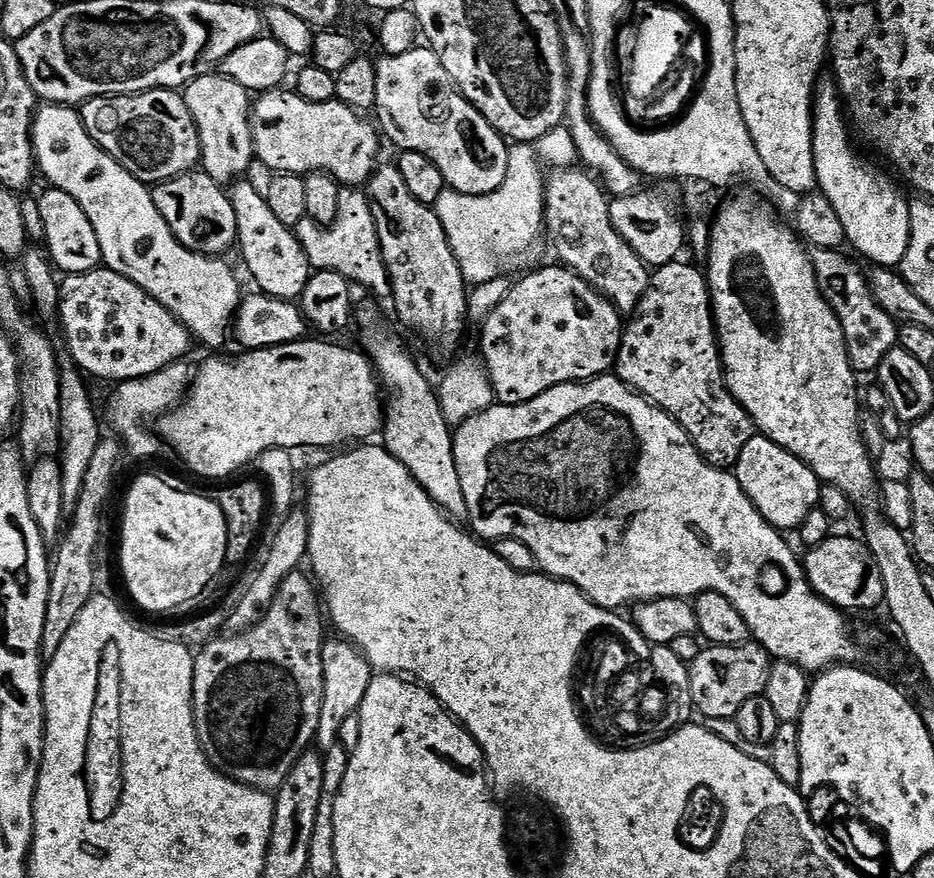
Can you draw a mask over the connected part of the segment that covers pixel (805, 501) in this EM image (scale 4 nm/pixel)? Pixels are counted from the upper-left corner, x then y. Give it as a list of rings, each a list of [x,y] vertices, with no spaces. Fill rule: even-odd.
[[[759,434],[746,442],[736,463],[734,475],[758,514],[762,514],[766,523],[777,530],[799,529],[806,514],[810,514],[810,510],[817,508],[820,503],[822,481],[801,460],[794,458],[794,454],[782,450],[782,446]]]

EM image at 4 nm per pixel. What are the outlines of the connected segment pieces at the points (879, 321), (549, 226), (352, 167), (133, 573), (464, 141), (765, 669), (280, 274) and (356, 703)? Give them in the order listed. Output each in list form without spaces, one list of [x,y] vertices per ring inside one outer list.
[[[812,248],[810,255],[816,271],[816,282],[822,298],[826,300],[842,328],[844,342],[852,369],[858,374],[875,373],[882,358],[898,344],[898,324],[886,310],[876,305],[872,289],[868,287],[868,276],[860,273],[856,264],[844,257],[845,253],[831,248]]]
[[[564,168],[547,177],[544,186],[544,228],[547,235],[548,232],[552,235],[552,244],[556,247],[557,258],[560,259],[557,261],[563,267],[578,274],[594,291],[605,296],[617,312],[631,314],[636,311],[642,294],[648,289],[650,269],[642,262],[642,258],[638,258],[638,254],[634,254],[634,250],[630,250],[618,230],[614,230],[608,209],[610,200],[605,189],[587,171],[576,168]]]
[[[273,90],[270,92],[265,92],[263,94],[257,95],[255,97],[254,103],[250,108],[250,119],[252,121],[252,137],[254,138],[254,146],[256,147],[255,159],[260,160],[268,168],[273,168],[271,171],[276,174],[283,174],[289,172],[295,176],[305,177],[309,172],[327,172],[328,175],[334,177],[336,180],[340,181],[341,185],[344,186],[364,186],[367,185],[368,180],[372,177],[373,172],[376,171],[378,167],[378,159],[376,160],[376,155],[380,152],[380,140],[381,137],[378,135],[377,129],[372,128],[367,124],[365,117],[354,111],[350,106],[340,103],[339,100],[334,99],[330,102],[306,102],[306,98],[302,98],[296,91],[288,90]]]
[[[140,476],[124,500],[120,568],[132,600],[148,612],[172,612],[196,600],[226,568],[226,518],[215,499],[183,492],[160,476]]]
[[[415,46],[409,52],[397,56],[384,54],[380,58],[381,60],[375,61],[378,94],[374,109],[374,116],[380,119],[379,131],[385,137],[388,135],[397,144],[397,149],[426,154],[426,158],[430,158],[430,162],[434,162],[434,166],[442,170],[442,178],[451,191],[477,196],[498,190],[498,186],[502,186],[506,178],[509,141],[496,132],[494,126],[490,126],[490,122],[486,122],[480,111],[460,93],[432,49]]]
[[[755,642],[705,647],[688,669],[690,701],[704,720],[735,720],[749,698],[764,695],[772,665],[768,651]]]
[[[250,180],[237,181],[231,187],[229,196],[234,206],[236,246],[237,249],[240,248],[240,254],[253,280],[259,286],[257,289],[263,295],[277,297],[279,300],[299,299],[312,269],[295,231],[278,221],[261,189],[256,188]]]
[[[343,638],[325,639],[322,650],[322,715],[318,718],[318,730],[314,741],[320,750],[328,749],[338,743],[342,722],[351,715],[359,713],[362,698],[370,690],[374,675],[372,663],[360,650]]]

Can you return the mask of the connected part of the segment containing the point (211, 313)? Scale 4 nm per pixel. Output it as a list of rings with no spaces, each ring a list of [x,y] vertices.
[[[48,104],[37,111],[32,121],[32,148],[36,152],[36,163],[39,175],[44,175],[53,188],[60,188],[82,210],[86,210],[86,218],[90,218],[90,226],[94,226],[94,234],[98,234],[98,246],[102,246],[103,267],[114,270],[130,282],[142,286],[146,294],[150,294],[170,314],[180,319],[180,323],[208,348],[220,348],[230,340],[230,329],[236,319],[236,309],[242,299],[240,284],[227,264],[227,259],[219,256],[203,256],[192,252],[166,226],[166,218],[158,214],[158,206],[154,206],[149,185],[143,184],[134,174],[127,172],[113,156],[107,156],[97,146],[80,121],[80,113],[75,107]]]

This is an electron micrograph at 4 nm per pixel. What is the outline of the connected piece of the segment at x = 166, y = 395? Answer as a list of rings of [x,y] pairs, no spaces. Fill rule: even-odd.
[[[186,362],[171,364],[164,367],[154,375],[147,375],[146,378],[130,379],[121,381],[106,408],[104,413],[105,423],[115,431],[113,432],[123,446],[125,455],[136,460],[144,460],[152,457],[160,447],[160,440],[157,435],[152,435],[146,430],[138,430],[138,420],[148,420],[167,415],[173,407],[179,405],[191,387],[192,369]]]

